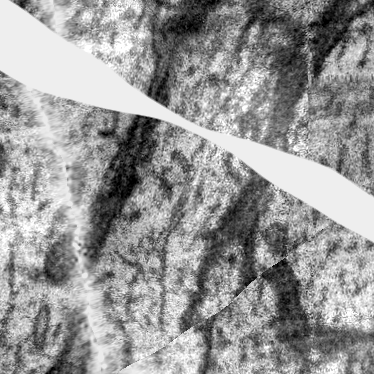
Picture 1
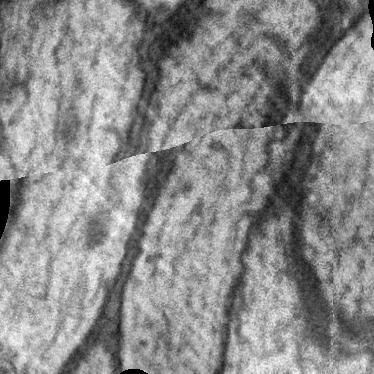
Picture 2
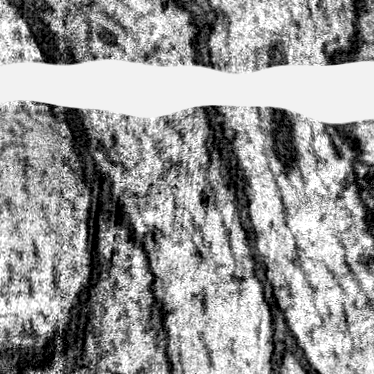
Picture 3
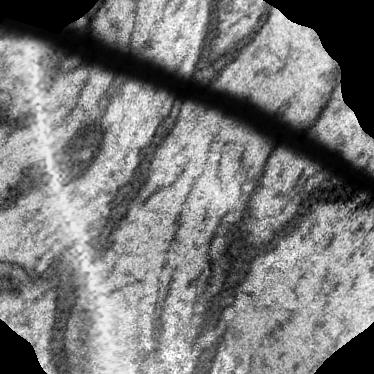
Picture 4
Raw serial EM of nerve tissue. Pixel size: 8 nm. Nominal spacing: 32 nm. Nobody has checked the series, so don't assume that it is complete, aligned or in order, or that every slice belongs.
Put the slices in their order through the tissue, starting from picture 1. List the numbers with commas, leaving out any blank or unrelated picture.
1, 2, 3, 4

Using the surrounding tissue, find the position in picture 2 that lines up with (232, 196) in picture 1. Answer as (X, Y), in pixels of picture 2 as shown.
(274, 180)

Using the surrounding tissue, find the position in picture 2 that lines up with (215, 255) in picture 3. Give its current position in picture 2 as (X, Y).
(178, 235)

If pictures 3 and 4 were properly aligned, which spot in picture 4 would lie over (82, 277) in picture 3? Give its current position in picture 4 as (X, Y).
(319, 207)

